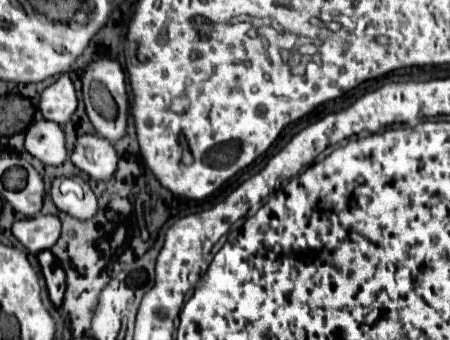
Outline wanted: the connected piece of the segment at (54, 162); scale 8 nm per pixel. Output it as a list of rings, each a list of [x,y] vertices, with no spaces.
[[[35,120],[25,132],[25,150],[49,166],[59,166],[67,158],[61,126],[49,120]]]

